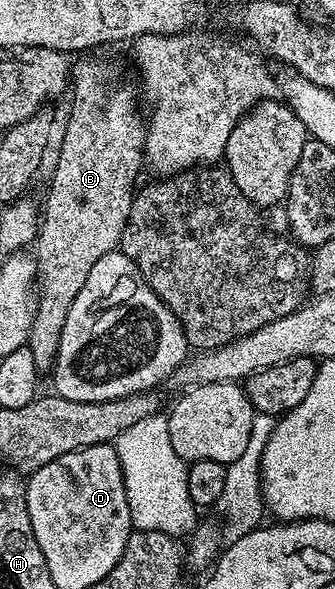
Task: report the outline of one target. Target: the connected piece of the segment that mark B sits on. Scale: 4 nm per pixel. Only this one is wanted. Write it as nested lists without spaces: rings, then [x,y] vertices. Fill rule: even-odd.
[[[101,60],[76,61],[71,68],[73,101],[35,241],[35,307],[27,347],[41,374],[53,371],[67,310],[71,310],[75,294],[83,290],[91,266],[103,254],[118,251],[127,214],[131,214],[133,183],[141,168],[143,172],[147,124],[133,105],[132,90],[125,84],[113,84],[116,80],[116,70]]]

